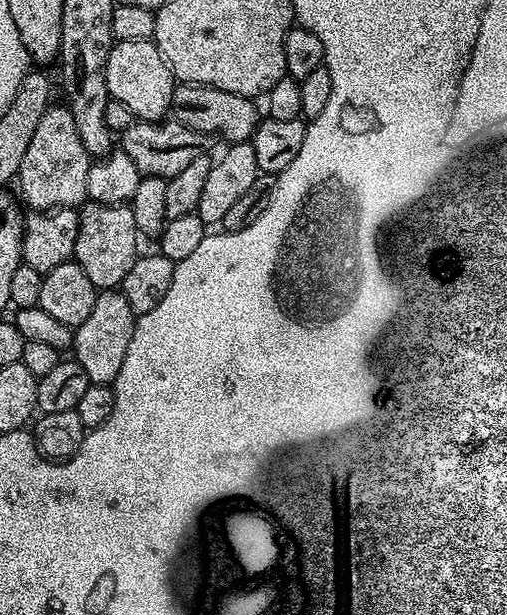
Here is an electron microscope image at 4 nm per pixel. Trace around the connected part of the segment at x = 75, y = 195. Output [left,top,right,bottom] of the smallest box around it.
[17,106,92,213]

